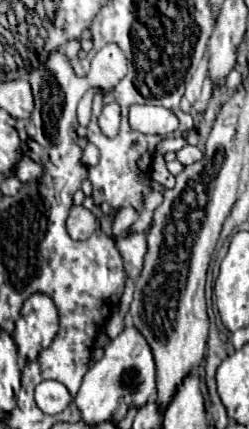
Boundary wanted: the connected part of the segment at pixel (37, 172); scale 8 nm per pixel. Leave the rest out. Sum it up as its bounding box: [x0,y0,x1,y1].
[17,156,43,182]

